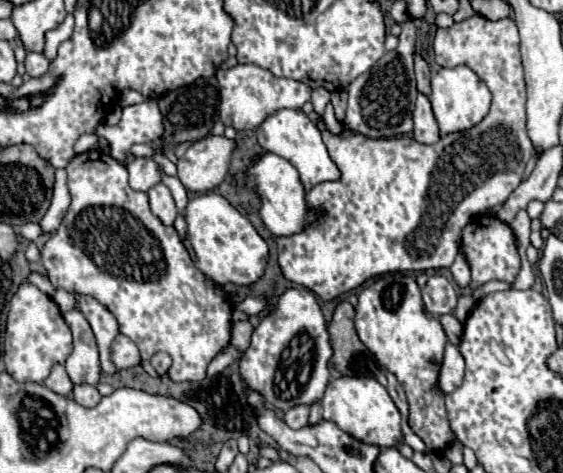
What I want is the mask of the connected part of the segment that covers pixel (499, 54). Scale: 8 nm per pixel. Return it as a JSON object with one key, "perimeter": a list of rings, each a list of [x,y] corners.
{"perimeter":[[[470,17],[462,23],[454,23],[450,29],[438,29],[436,31],[436,37],[434,37],[434,57],[436,57],[436,63],[440,67],[458,67],[458,65],[466,65],[470,67],[490,89],[492,93],[492,107],[488,111],[488,115],[478,123],[474,125],[472,129],[466,129],[466,131],[460,131],[460,133],[450,133],[450,135],[444,135],[438,139],[438,143],[432,143],[432,145],[424,145],[424,143],[418,143],[416,139],[412,139],[410,135],[404,135],[404,137],[392,137],[392,139],[370,139],[370,137],[364,137],[360,133],[354,133],[350,131],[348,127],[342,125],[342,131],[336,135],[336,133],[330,133],[328,129],[322,131],[322,139],[324,139],[324,145],[328,147],[328,153],[330,157],[334,159],[334,163],[338,165],[342,177],[338,183],[322,183],[322,185],[316,185],[310,193],[306,193],[306,203],[308,203],[308,209],[314,211],[314,213],[320,213],[318,219],[310,221],[300,233],[294,233],[294,235],[286,235],[286,237],[278,237],[278,263],[280,263],[280,269],[284,273],[286,279],[290,279],[292,283],[298,283],[306,289],[310,289],[312,293],[316,293],[322,301],[332,301],[334,297],[350,291],[350,289],[356,289],[360,287],[366,279],[370,277],[376,277],[376,275],[384,275],[384,273],[394,273],[394,271],[426,271],[426,269],[446,269],[454,263],[456,255],[458,255],[458,237],[460,237],[460,231],[462,227],[468,223],[470,217],[474,215],[480,215],[484,209],[488,207],[494,207],[494,205],[502,205],[508,195],[520,185],[522,181],[522,175],[524,175],[524,167],[528,163],[528,159],[532,157],[534,153],[534,147],[530,143],[530,137],[528,137],[528,131],[526,131],[526,83],[524,83],[524,69],[522,69],[522,61],[520,61],[520,49],[518,49],[518,43],[520,43],[520,37],[518,37],[518,29],[514,25],[514,21],[508,17],[508,19],[502,19],[502,21],[488,21],[486,17]]]}

